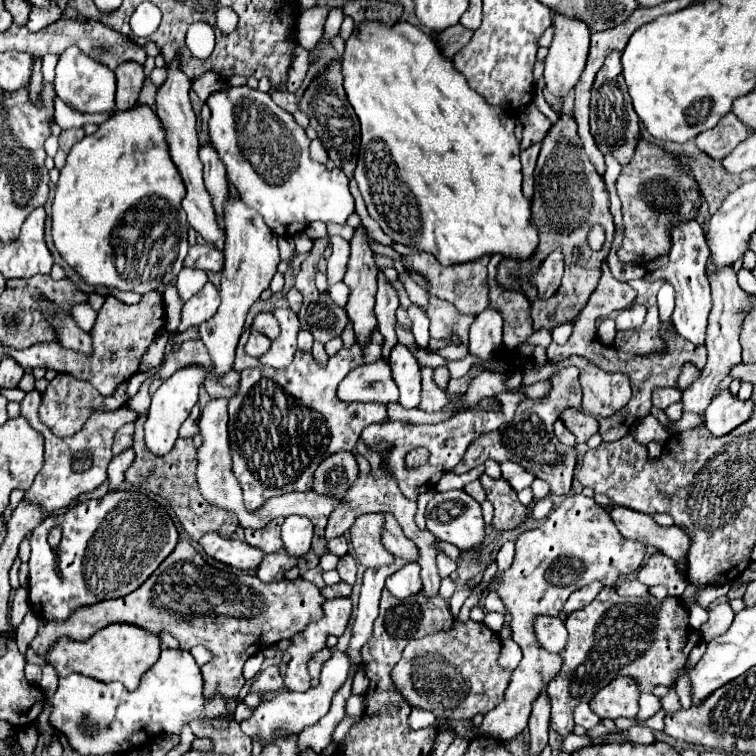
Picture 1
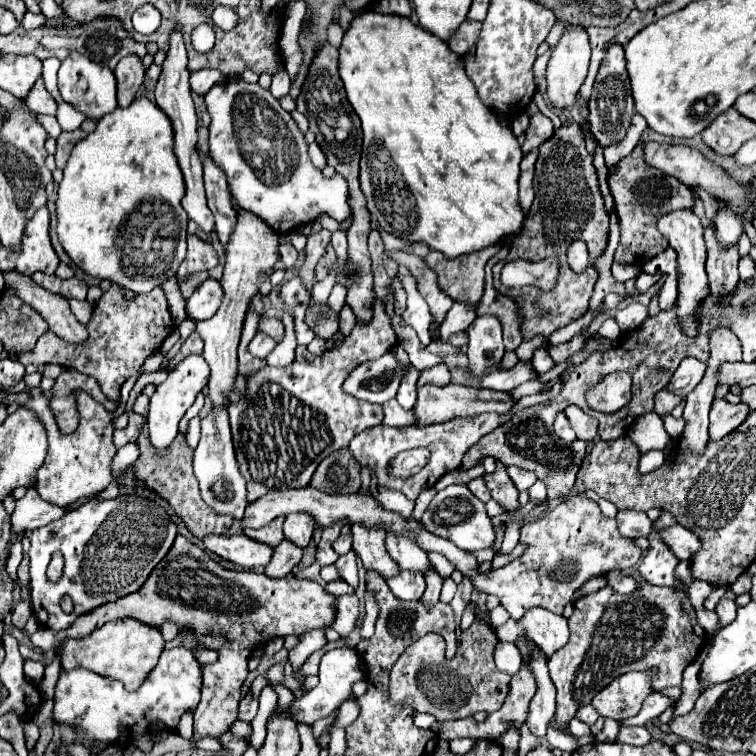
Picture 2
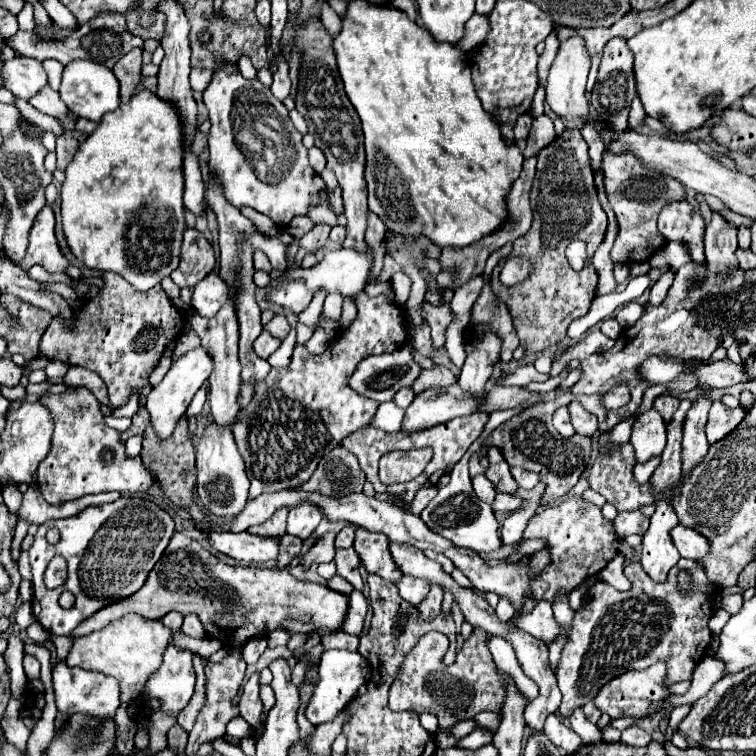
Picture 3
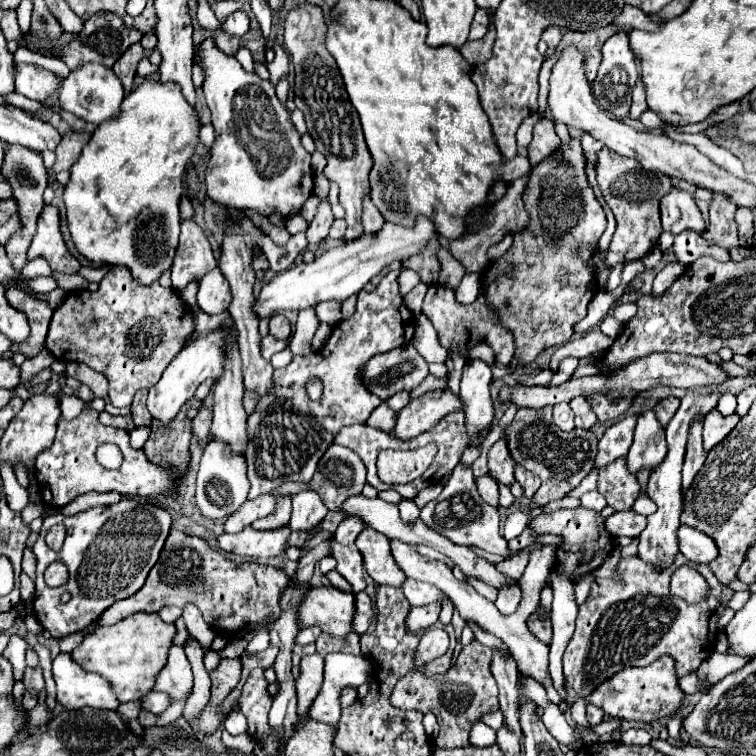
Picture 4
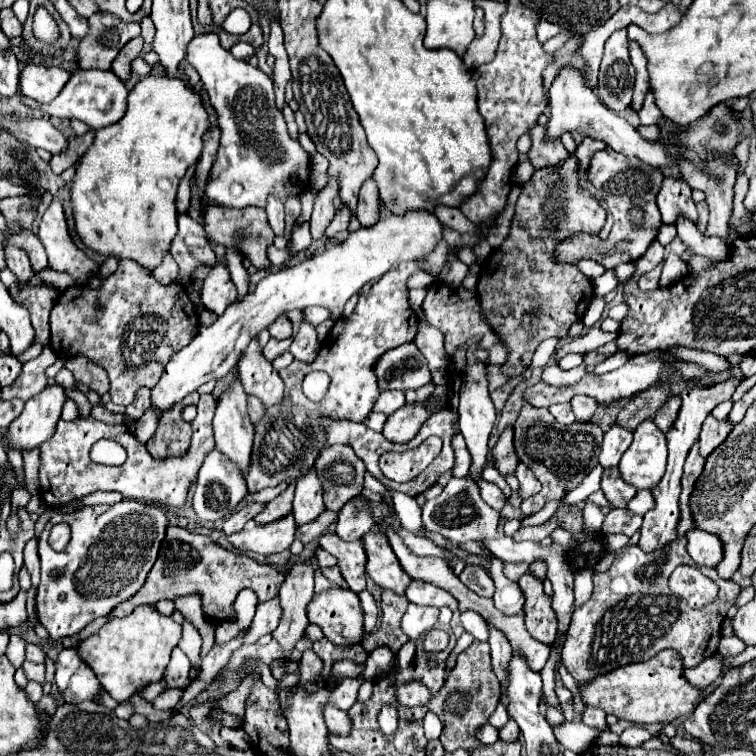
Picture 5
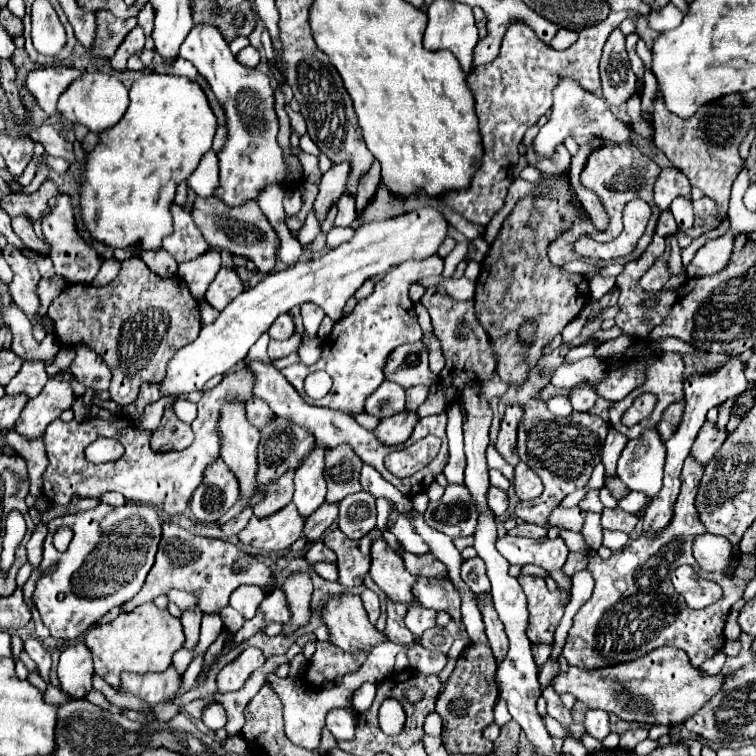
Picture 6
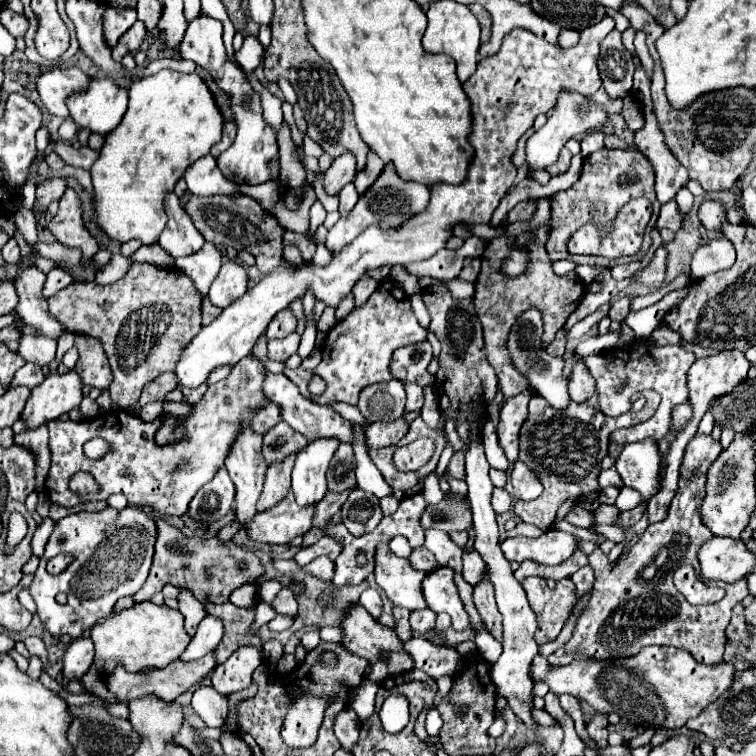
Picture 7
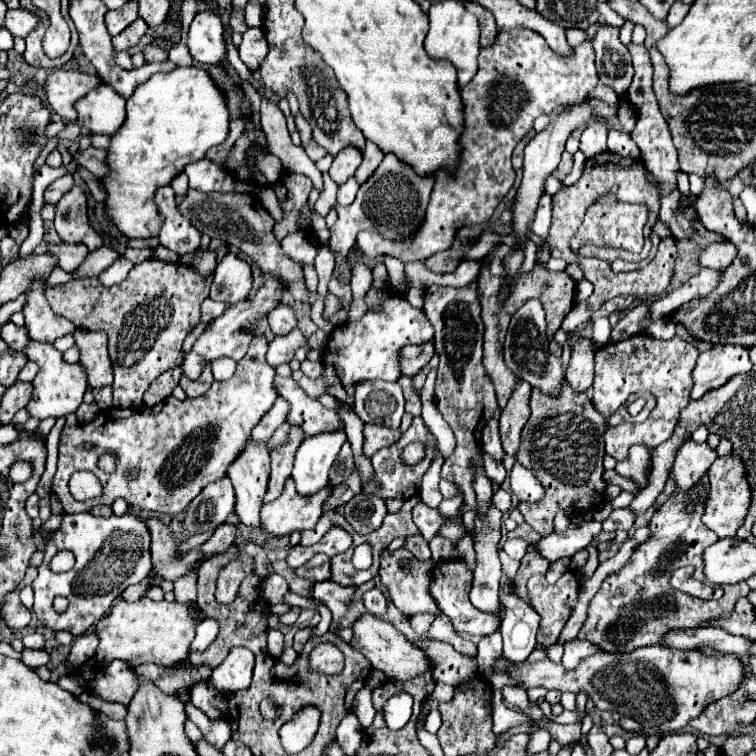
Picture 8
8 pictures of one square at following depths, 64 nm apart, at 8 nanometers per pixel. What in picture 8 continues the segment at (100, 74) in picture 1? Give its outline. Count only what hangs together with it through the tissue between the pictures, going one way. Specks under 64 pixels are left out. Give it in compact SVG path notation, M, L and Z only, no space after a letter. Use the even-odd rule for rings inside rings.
M98 84L88 92L82 100L76 102L78 126L86 128L92 134L108 134L116 132L126 118L126 98L120 96L108 84Z

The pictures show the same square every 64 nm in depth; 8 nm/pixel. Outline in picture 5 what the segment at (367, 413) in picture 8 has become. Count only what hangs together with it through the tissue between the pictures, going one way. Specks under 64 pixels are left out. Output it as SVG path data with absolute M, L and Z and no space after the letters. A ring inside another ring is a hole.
M400 390L386 392L386 394L380 394L380 398L376 400L376 404L374 404L374 412L382 412L382 414L390 416L390 414L396 412L398 408L402 408L404 404L406 404L404 392L400 392Z

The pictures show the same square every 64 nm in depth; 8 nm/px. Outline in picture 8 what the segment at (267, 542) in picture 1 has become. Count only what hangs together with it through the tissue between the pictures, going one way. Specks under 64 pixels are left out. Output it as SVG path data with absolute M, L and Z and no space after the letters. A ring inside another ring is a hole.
M292 426L288 442L284 446L276 448L270 454L270 458L272 458L272 470L270 470L270 478L268 478L268 490L264 494L264 504L276 500L282 494L284 484L290 478L290 472L292 472L292 460L294 460L296 448L300 446L302 440L304 440L302 430L298 426Z

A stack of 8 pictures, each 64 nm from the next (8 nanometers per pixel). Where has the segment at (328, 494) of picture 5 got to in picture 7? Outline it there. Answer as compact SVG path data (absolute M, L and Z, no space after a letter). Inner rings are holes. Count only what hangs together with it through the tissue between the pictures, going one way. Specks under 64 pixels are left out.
M340 444L338 450L332 456L332 464L328 466L326 478L328 478L328 490L330 492L344 492L358 488L356 484L356 458L350 444Z

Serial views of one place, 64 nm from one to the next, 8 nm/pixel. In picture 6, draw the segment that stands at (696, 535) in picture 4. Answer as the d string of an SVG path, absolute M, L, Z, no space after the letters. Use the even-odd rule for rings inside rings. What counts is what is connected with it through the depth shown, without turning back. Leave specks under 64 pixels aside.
M706 532L702 536L696 536L692 544L692 552L700 568L708 572L724 574L728 570L730 558L734 556L734 546L722 536L714 536Z

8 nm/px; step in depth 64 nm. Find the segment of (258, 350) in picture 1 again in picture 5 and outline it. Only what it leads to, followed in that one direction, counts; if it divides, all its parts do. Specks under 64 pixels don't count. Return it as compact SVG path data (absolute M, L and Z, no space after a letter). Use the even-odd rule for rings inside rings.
M270 338L268 340L268 344L264 346L264 356L266 356L266 360L274 360L276 356L280 356L282 352L286 352L288 348L290 348L290 344L292 344L292 338L286 338L286 340L276 340L276 338Z

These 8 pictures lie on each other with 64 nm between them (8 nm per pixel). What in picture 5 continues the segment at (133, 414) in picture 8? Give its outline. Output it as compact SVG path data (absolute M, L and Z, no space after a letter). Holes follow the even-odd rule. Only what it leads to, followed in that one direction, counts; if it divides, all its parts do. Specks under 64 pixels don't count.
M202 394L198 402L198 416L192 420L192 446L190 450L180 458L168 458L168 460L154 460L146 444L140 444L134 434L122 424L122 426L110 426L104 422L88 418L76 418L72 422L58 420L56 434L40 446L40 494L48 506L64 506L70 500L78 500L90 492L96 490L116 490L124 498L132 500L144 500L148 504L162 504L178 508L186 502L188 488L192 486L192 480L196 480L196 474L206 458L206 454L214 448L214 436L212 436L212 418L216 410L216 398L212 394ZM100 438L110 438L120 442L128 458L122 466L102 466L90 460L90 448Z

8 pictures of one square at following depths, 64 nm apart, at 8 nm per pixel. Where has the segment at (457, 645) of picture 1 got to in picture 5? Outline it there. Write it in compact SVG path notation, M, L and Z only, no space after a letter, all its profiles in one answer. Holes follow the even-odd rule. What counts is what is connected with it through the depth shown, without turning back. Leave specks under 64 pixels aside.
M433 629L424 638L424 652L426 654L436 654L446 649L449 643L449 635L439 629ZM474 640L464 652L460 652L456 666L448 672L438 694L432 694L424 684L412 680L398 686L396 698L400 706L408 706L408 702L418 702L418 706L426 706L430 712L434 712L440 718L444 726L440 734L440 742L446 752L452 752L458 748L466 748L466 750L478 748L480 742L476 740L476 730L478 726L488 722L490 714L496 710L500 700L500 688L498 688L496 674L492 672L488 644Z

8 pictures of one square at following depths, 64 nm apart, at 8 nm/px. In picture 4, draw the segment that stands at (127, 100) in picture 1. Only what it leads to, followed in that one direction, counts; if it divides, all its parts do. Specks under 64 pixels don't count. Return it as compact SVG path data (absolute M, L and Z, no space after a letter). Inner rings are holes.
M134 44L130 46L120 60L116 60L114 64L114 74L122 80L122 86L124 86L124 94L128 96L132 92L132 84L134 84L134 78L136 78L136 64L142 60L142 46L140 44Z

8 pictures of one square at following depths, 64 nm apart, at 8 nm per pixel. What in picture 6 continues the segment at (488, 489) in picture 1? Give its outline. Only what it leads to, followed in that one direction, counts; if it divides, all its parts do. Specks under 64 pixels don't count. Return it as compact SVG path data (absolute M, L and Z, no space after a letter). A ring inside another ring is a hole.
M508 406L506 416L500 424L500 434L494 442L500 456L512 466L516 466L520 462L518 452L516 452L516 428L518 428L520 418L522 418L522 406Z

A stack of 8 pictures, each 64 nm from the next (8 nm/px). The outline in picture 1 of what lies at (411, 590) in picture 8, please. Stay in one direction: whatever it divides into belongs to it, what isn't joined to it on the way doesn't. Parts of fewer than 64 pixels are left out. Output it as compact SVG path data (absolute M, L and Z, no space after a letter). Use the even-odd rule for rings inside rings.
M362 514L350 528L350 544L354 548L356 558L366 568L388 566L394 562L394 556L382 546L380 532L384 524L384 514Z

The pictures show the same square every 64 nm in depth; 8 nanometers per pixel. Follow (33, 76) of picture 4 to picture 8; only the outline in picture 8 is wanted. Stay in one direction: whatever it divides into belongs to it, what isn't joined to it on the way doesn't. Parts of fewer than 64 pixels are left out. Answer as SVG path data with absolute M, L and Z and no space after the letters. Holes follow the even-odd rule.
M56 68L48 74L44 82L46 102L58 116L62 116L62 120L76 122L74 102L80 100L86 92L90 92L98 84L100 84L98 76L90 76L72 68Z

